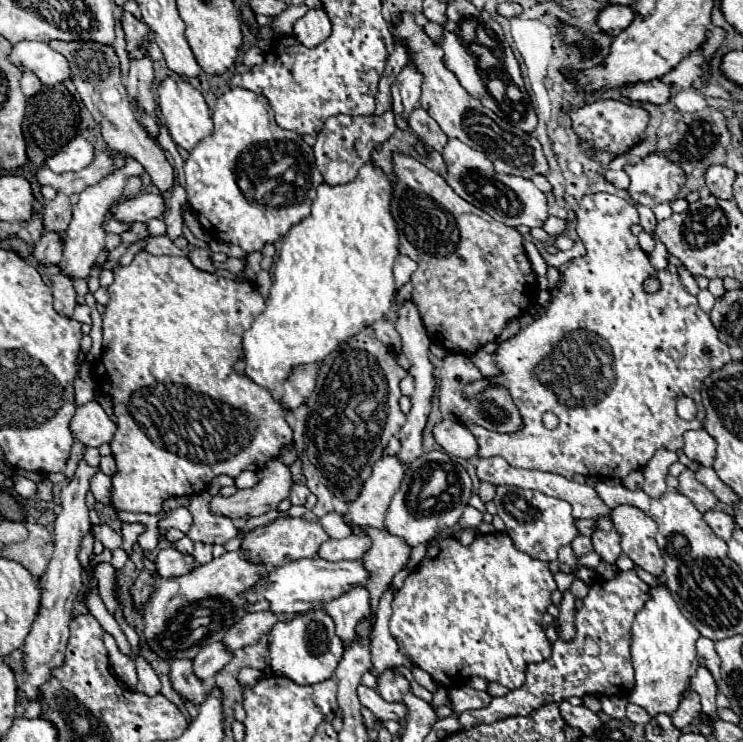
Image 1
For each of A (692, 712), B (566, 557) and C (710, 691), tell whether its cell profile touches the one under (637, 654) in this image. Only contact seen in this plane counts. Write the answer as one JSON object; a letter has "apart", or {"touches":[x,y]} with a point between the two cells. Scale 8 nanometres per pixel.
{"A":{"touches":[679,701]},"B":"apart","C":{"touches":[692,676]}}

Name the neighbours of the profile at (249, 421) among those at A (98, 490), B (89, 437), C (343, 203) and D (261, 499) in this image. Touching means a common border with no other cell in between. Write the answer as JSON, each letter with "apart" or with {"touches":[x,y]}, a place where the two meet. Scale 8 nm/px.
{"A":{"touches":[109,490]},"B":{"touches":[114,432]},"C":{"touches":[250,326]},"D":{"touches":[267,461]}}

